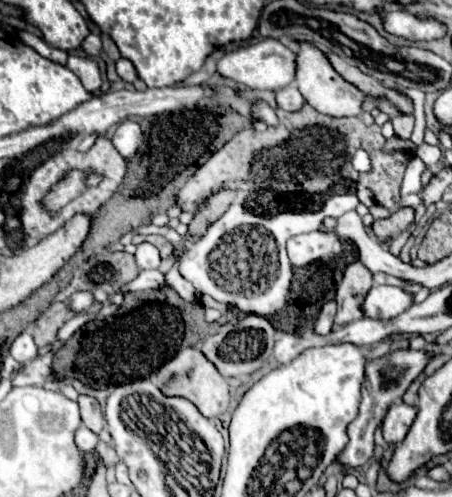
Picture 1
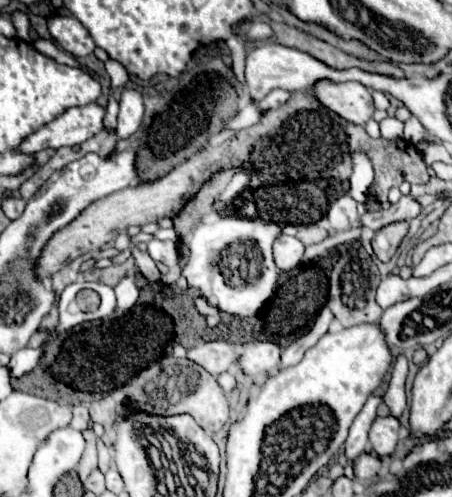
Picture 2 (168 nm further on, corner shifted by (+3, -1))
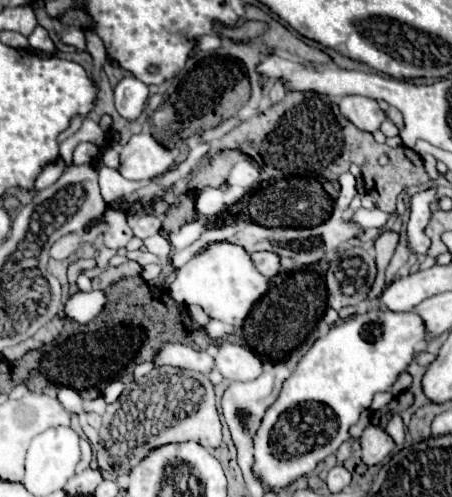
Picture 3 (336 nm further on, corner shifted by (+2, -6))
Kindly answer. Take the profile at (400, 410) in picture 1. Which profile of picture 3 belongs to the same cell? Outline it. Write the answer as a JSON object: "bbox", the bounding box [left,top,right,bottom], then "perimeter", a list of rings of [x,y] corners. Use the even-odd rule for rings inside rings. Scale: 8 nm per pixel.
{"bbox":[361,426,395,466],"perimeter":[[[367,426],[361,434],[361,460],[367,466],[375,466],[393,450],[393,446],[395,442],[385,430]]]}

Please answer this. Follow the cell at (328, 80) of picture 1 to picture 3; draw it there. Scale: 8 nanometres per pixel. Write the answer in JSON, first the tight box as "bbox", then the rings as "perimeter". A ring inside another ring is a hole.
{"bbox":[339,96,385,132],"perimeter":[[[345,96],[339,102],[341,114],[351,120],[359,130],[375,132],[385,120],[385,112],[379,108],[377,100],[365,96]]]}

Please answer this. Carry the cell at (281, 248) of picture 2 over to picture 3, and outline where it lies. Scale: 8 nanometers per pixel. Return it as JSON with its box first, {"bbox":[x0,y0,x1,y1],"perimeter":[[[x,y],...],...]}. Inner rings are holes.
{"bbox":[251,252,279,278],"perimeter":[[[253,252],[251,260],[255,268],[267,278],[273,278],[279,272],[279,256],[273,252]]]}

